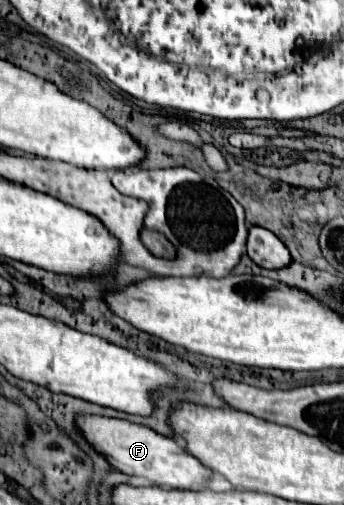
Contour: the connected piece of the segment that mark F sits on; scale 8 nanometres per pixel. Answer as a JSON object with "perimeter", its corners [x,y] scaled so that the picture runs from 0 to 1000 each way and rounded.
{"perimeter":[[[221,822],[227,857],[267,881],[267,889],[349,937],[395,941],[442,952],[442,960],[494,964],[494,968],[552,968],[564,960],[587,960],[610,929],[593,929],[581,913],[570,913],[535,885],[512,881],[500,865],[465,861],[436,846],[395,842],[360,830],[320,830],[291,822]]]}

